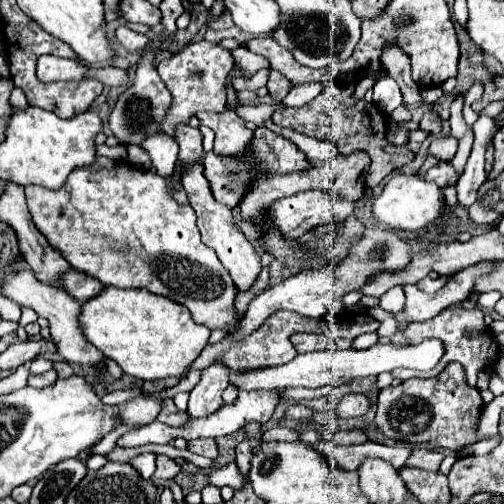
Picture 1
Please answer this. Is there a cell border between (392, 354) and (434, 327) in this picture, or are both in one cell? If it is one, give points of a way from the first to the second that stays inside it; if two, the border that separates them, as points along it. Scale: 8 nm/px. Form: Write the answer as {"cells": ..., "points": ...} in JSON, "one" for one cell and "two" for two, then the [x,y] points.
{"cells":"two","points":[[390,372],[398,368],[407,368],[420,372],[432,371],[443,358],[444,343],[440,339],[428,338],[419,344],[406,344]]}

